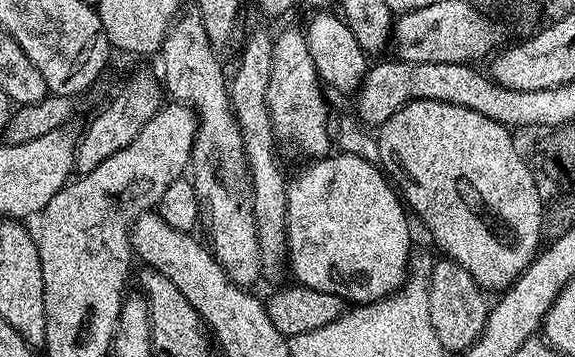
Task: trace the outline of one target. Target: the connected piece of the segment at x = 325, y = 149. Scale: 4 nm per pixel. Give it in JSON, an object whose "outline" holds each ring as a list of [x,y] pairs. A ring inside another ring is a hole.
{"outline":[[[301,28],[286,29],[282,34],[275,36],[274,50],[271,59],[271,78],[268,79],[267,107],[270,109],[271,123],[274,135],[283,142],[291,141],[299,145],[310,159],[321,159],[332,149],[332,117],[330,109],[326,106],[326,97],[322,94],[323,82],[318,80],[316,63],[312,63],[312,51],[308,51],[305,32]]]}

